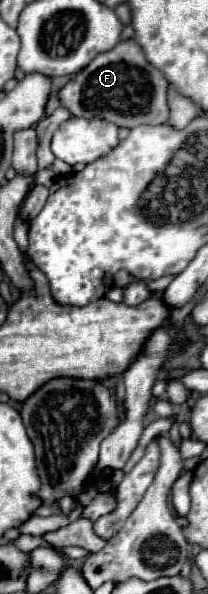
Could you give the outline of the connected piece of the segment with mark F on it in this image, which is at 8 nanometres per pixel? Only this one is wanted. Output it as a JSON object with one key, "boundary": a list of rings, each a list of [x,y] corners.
{"boundary":[[[120,41],[112,51],[96,55],[88,67],[84,67],[62,91],[60,91],[60,101],[62,105],[74,115],[74,117],[86,117],[86,119],[106,119],[118,127],[138,127],[142,123],[146,125],[162,125],[168,121],[168,101],[166,101],[166,91],[168,91],[168,81],[164,75],[152,67],[146,57],[142,47],[134,41]]]}

